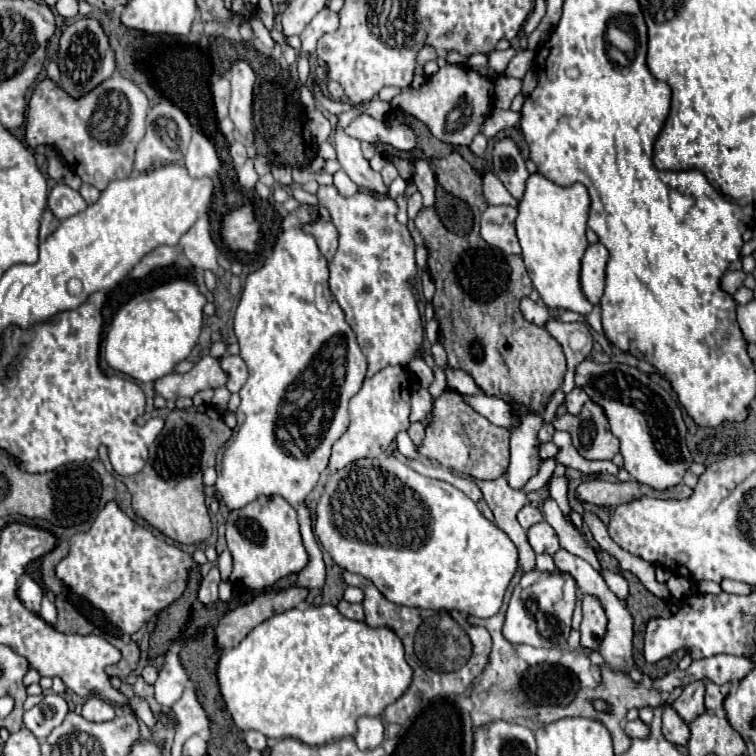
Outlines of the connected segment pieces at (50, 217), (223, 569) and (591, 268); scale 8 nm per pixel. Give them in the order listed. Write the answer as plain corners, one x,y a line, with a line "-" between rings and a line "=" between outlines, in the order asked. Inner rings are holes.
46,208
44,214
42,214
42,220
40,220
40,240
48,238
56,230
58,224
60,224
60,220
=
224,550
218,556
218,568
220,568
220,576
222,580
228,580
228,576
232,574
232,554
228,550
=
600,242
590,244
586,248
580,270
580,286
586,300
592,304
598,304
602,298
606,284
606,274
604,274
606,262
608,262
608,250

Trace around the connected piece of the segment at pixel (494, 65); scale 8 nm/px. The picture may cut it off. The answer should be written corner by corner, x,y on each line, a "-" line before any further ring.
508,48
508,50
491,50
487,54
490,68
501,77
504,75
504,70
510,62
510,58
516,54
516,50
514,48

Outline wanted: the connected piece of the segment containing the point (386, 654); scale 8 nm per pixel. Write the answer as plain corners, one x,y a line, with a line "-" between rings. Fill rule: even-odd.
332,604
306,610
286,610
256,626
238,646
226,650
218,662
218,684
226,710
242,731
246,744
266,748
268,738
296,738
310,746
354,736
360,716
380,716
412,684
414,670
404,660
404,646
388,626
370,628
366,622
344,618

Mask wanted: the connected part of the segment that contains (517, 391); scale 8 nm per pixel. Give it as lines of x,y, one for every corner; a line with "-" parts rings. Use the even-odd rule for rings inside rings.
452,152
452,156
448,156
448,160
440,160
442,166
450,170
450,176
456,178
464,178
458,184
442,184
444,190
460,190
460,196
464,196
472,208
474,214
474,228
468,236
456,236
450,230
444,228
444,224
440,222
438,214
434,212
434,208
426,208
416,216
416,230
420,232
422,240
424,240
424,248
428,252
428,268
430,268
430,276
436,284
436,296
432,300
434,304
434,318
438,320
438,334
440,334
440,344
444,346
446,354
448,354
448,362
452,362
454,368
462,368
468,374
472,374
472,378
476,380
476,384
486,392
486,394
494,394
500,396
504,400
518,400
522,404
526,404
532,412
538,414
538,408
550,398
550,394
554,390
560,388
564,372
566,372
566,358
562,352
562,346
548,334
546,328
540,328
536,324
530,324
528,320
524,320
522,312
520,312
520,300
524,296
528,296
532,292
530,286
530,276
526,272
526,266
522,262
520,256
506,256
500,250
488,246
480,232
478,232
478,216
480,212
488,206
488,202
482,196
482,176
476,174
474,170
468,170
468,164
462,164
462,158
-
458,166
466,166
466,174
456,174
452,170
458,170

